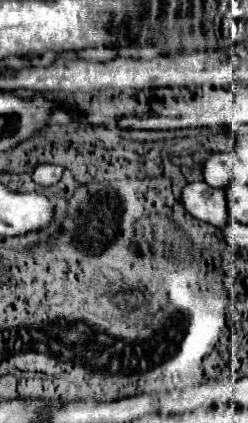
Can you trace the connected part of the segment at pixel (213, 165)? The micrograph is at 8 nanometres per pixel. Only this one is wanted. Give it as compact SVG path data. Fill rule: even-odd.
M214 153L204 165L204 181L214 189L228 189L232 183L232 169L226 159L226 153Z

